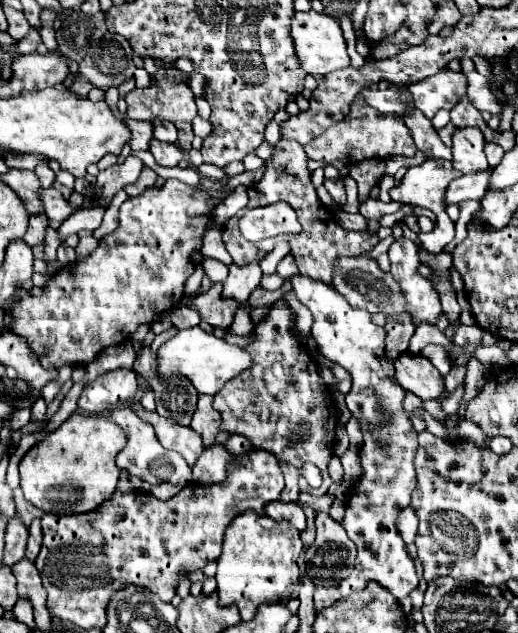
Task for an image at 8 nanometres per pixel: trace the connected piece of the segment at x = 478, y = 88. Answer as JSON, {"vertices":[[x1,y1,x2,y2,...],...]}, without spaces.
{"vertices":[[462,59,462,73,468,77,468,97,472,105,480,111,488,111,492,115,500,115,500,103,496,103,496,97,490,91,488,81,476,71,472,59]]}

